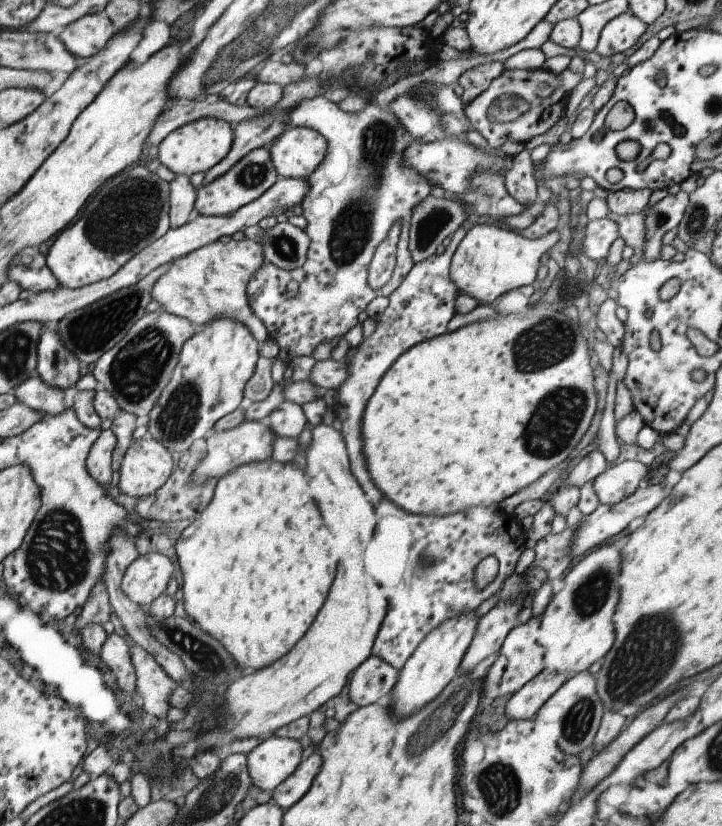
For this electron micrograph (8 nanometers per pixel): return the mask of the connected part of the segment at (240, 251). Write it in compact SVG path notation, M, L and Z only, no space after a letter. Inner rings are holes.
M247 238L241 241L234 241L233 239L228 242L213 241L171 261L167 272L164 272L150 288L150 295L153 300L157 300L161 304L160 308L163 308L164 311L187 319L198 329L213 319L227 317L240 322L249 329L251 336L260 345L265 339L269 338L269 330L250 309L246 297L246 284L263 263L265 263L265 260L259 241Z

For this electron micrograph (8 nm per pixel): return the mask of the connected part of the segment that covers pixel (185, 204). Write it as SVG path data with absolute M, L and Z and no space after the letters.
M176 175L175 179L169 182L168 197L170 207L168 208L168 226L176 229L184 225L194 212L194 200L196 189L189 183L185 175Z

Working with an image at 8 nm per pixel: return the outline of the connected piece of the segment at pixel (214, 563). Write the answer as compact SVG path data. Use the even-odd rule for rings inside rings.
M269 458L239 465L226 475L220 476L215 480L216 485L207 506L190 521L189 526L181 531L174 544L177 564L181 570L181 592L185 614L195 624L198 624L201 630L222 644L228 655L231 655L232 662L235 660L235 665L241 666L240 669L244 674L250 673L251 670L257 670L257 668L263 668L267 664L273 664L277 658L280 659L285 652L289 652L291 644L295 644L305 634L309 624L313 622L317 610L321 608L321 604L327 596L329 584L335 574L335 560L329 558L331 534L325 530L325 526L321 522L321 514L319 514L315 502L311 500L311 496L307 494L307 480L303 474L305 470L301 470L301 467L297 468L297 466L297 464L277 462Z

